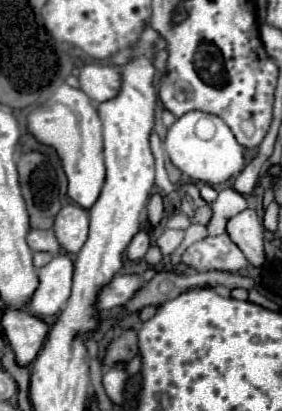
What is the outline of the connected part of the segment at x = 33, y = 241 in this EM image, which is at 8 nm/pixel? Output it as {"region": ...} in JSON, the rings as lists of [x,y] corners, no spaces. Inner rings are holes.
{"region":[[[30,230],[28,236],[26,236],[26,242],[34,252],[36,250],[50,252],[50,254],[58,254],[60,252],[60,244],[58,244],[58,240],[56,240],[52,230]]]}

